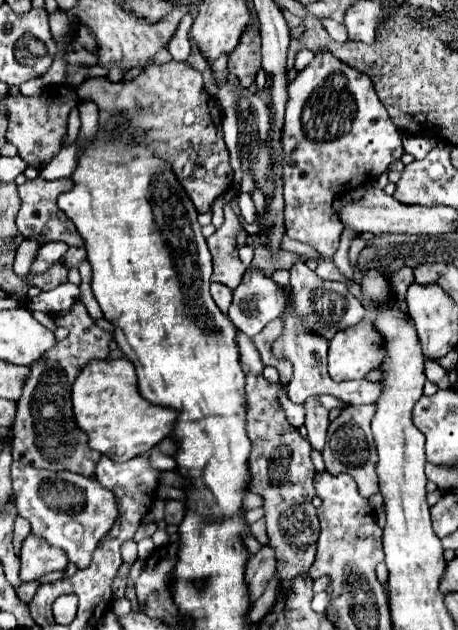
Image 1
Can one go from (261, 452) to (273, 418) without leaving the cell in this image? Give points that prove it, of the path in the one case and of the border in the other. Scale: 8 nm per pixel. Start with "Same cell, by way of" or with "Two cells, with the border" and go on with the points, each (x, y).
Same cell, by way of (269, 445)

